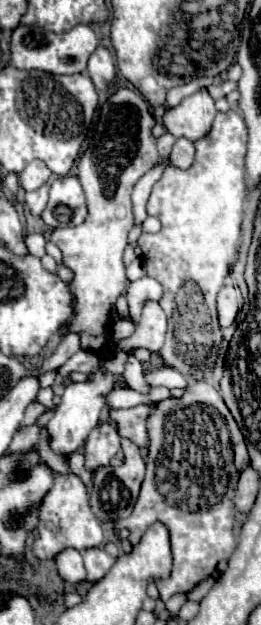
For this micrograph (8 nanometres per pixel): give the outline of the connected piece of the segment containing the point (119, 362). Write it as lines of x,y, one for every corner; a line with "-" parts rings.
118,352
115,353
114,359
106,359
103,363
103,366
107,371
110,371
114,375
122,375
124,372
125,363
128,358
128,354
126,352

